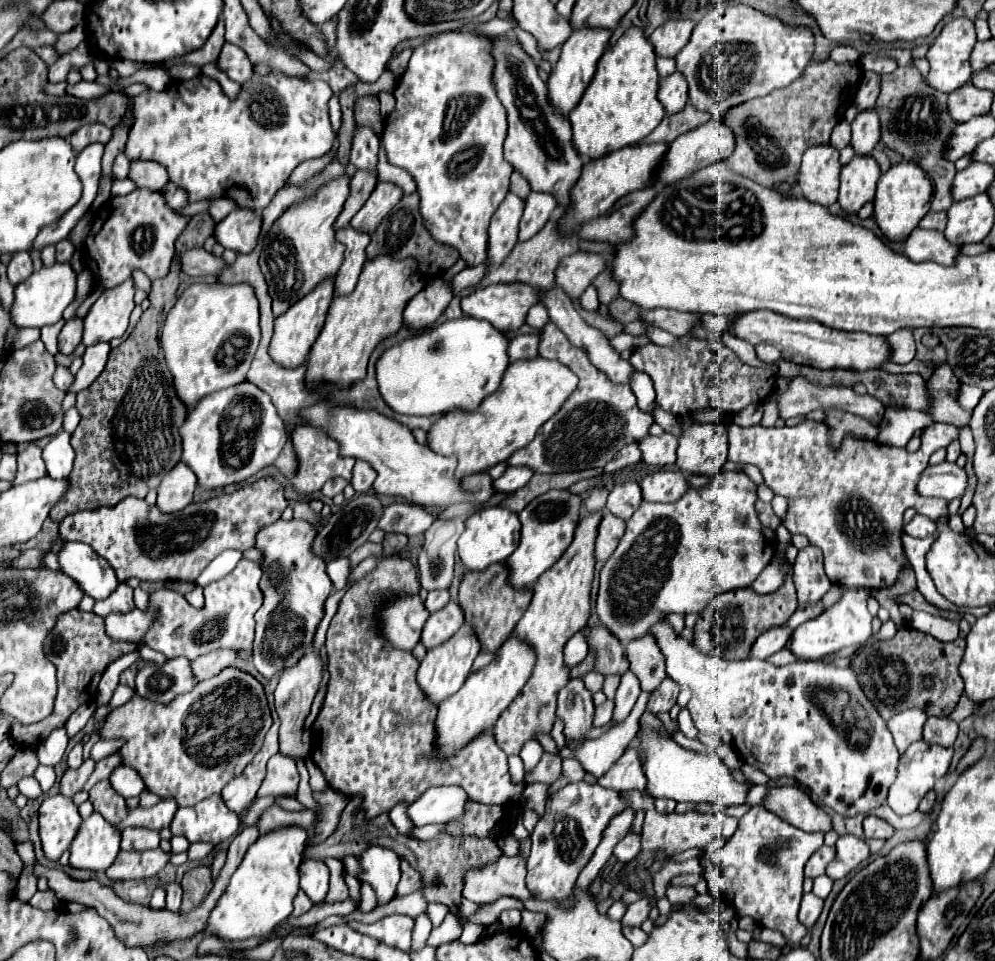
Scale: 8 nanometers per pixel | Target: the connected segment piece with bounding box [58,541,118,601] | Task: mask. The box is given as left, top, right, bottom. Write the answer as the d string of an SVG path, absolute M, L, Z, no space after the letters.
M66 541L58 555L58 561L62 565L62 571L72 577L80 589L84 589L84 595L90 595L96 601L106 599L118 585L112 567L100 555L92 553L92 549L84 543Z

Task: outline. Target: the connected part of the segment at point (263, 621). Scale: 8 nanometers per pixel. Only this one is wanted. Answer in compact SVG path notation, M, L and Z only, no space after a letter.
M280 519L264 527L256 537L256 547L264 553L264 565L262 565L264 575L260 581L264 603L256 613L256 639L254 639L252 659L254 659L256 671L266 679L272 679L276 673L282 673L284 669L294 667L300 661L300 657L304 657L304 653L312 647L318 623L324 617L324 601L332 591L332 581L326 573L326 563L312 553L314 537L316 537L314 525L298 519L292 519L292 521Z

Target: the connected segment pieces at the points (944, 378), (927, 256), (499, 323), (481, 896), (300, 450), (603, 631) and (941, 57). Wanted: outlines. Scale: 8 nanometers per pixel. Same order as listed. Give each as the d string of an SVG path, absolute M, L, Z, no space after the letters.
M940 365L932 379L928 381L930 397L932 397L932 409L930 417L938 423L948 423L954 427L968 427L972 413L962 409L954 399L956 379L952 375L952 369L948 365Z
M914 229L904 241L904 255L910 261L936 261L940 265L954 265L960 255L960 245L952 245L940 231Z
M508 283L476 289L460 301L460 307L468 317L484 319L498 331L510 331L522 327L534 303L538 303L538 293L532 285Z
M500 857L486 867L468 869L464 875L462 897L474 903L490 903L498 897L516 897L532 899L526 889L526 859L518 857Z
M296 425L290 433L290 441L292 441L292 449L294 449L294 455L296 455L296 461L298 461L298 467L296 467L296 475L292 477L292 489L298 493L298 495L312 495L316 491L320 491L324 487L326 481L330 479L336 479L336 477L344 477L344 479L350 479L352 477L352 467L354 467L354 459L348 457L348 459L342 459L338 455L338 443L324 437L324 433L318 433L316 429L310 429L306 425Z
M602 625L584 629L588 649L596 653L594 671L602 675L624 675L628 671L628 657L622 643Z
M960 17L960 19L952 19L950 23L946 23L942 33L936 37L934 45L926 53L926 59L930 63L930 71L924 77L926 85L932 85L932 89L940 89L942 93L952 93L954 89L960 89L962 85L966 85L972 77L968 59L974 49L974 43L976 43L976 31L970 19Z

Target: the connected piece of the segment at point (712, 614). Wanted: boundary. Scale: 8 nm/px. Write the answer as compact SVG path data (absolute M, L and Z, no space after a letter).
M784 559L782 567L786 569L788 575L786 575L784 587L780 587L776 593L758 595L758 593L754 593L754 589L736 589L736 591L716 595L706 605L706 609L700 611L700 617L694 625L692 645L710 657L724 657L730 661L748 659L752 641L756 641L756 637L760 633L768 631L770 627L784 625L798 607L796 589L792 583L792 565L788 565L788 561Z

